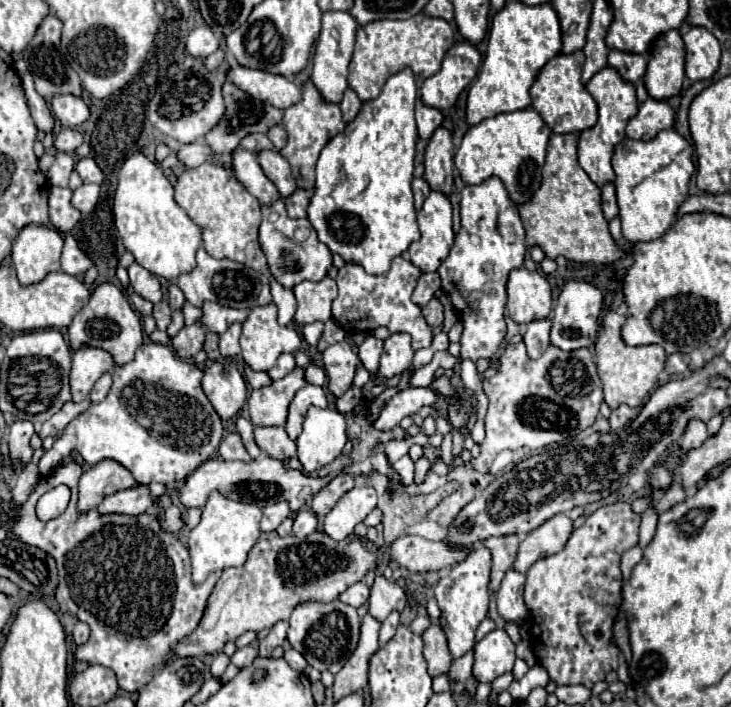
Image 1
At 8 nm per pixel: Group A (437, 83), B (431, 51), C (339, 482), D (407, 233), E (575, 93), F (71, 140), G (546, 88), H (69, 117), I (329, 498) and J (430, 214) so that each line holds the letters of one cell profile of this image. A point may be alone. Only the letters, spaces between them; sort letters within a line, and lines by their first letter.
A
B
C I
D
E G
F
H
J

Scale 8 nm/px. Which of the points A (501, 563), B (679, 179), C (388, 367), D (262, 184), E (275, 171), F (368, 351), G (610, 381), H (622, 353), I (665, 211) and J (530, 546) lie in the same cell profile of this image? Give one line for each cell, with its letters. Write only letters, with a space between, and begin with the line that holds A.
A
B I
C
D
E
F
G H
J

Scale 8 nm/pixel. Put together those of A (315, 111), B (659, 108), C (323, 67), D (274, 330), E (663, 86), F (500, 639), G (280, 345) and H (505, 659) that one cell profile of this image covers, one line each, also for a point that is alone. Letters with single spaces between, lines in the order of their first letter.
A
B
C
D G
E
F H

